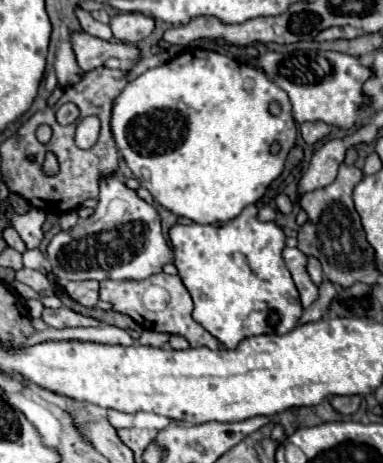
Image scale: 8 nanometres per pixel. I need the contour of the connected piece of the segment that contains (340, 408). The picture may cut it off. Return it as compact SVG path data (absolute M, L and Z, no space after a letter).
M336 395L336 397L330 399L330 405L332 405L338 413L342 413L342 415L352 415L352 413L358 411L360 401L362 401L362 399L360 399L358 395L348 395L348 397Z

